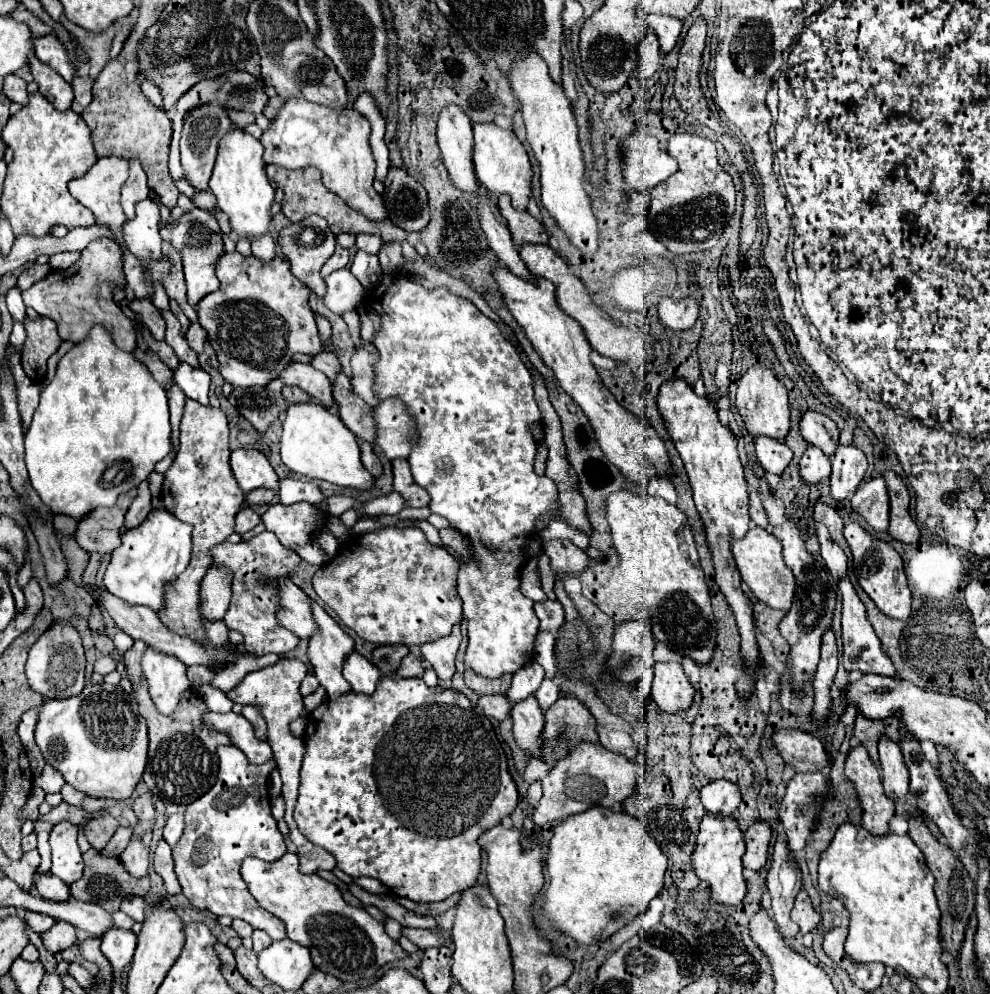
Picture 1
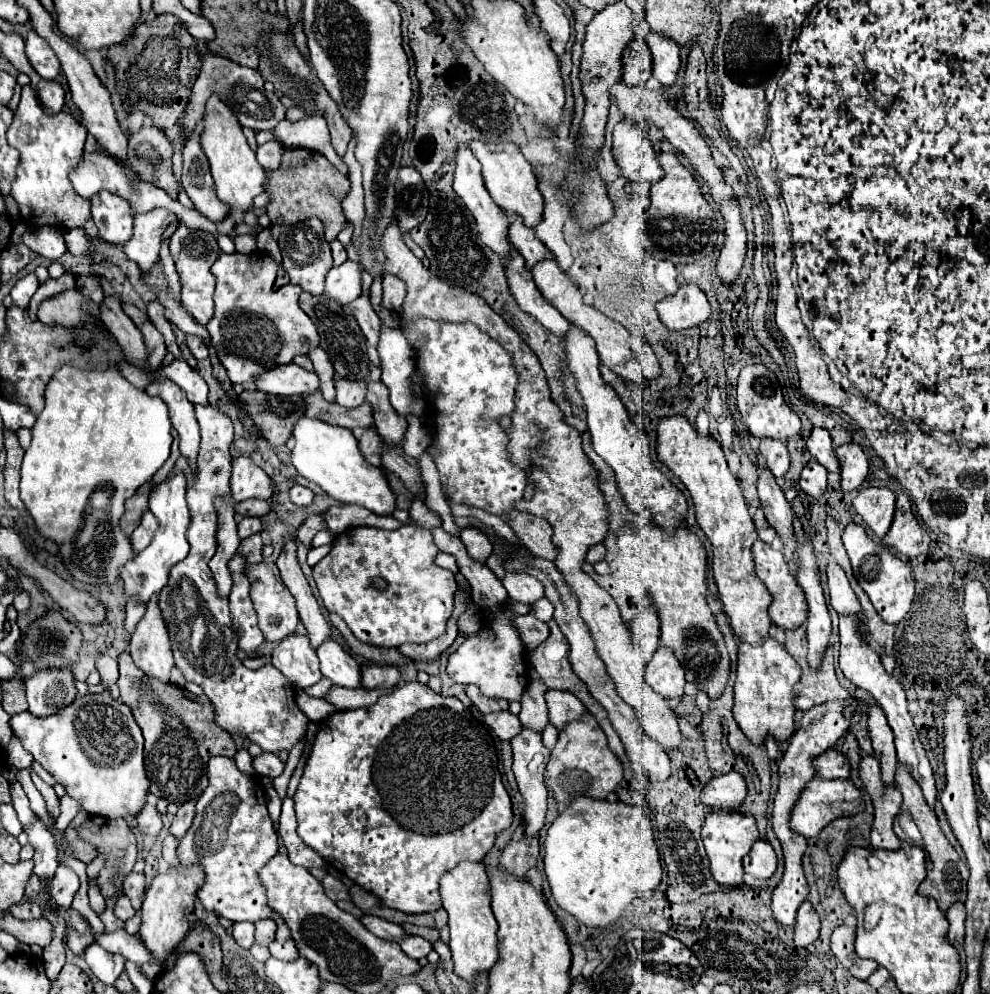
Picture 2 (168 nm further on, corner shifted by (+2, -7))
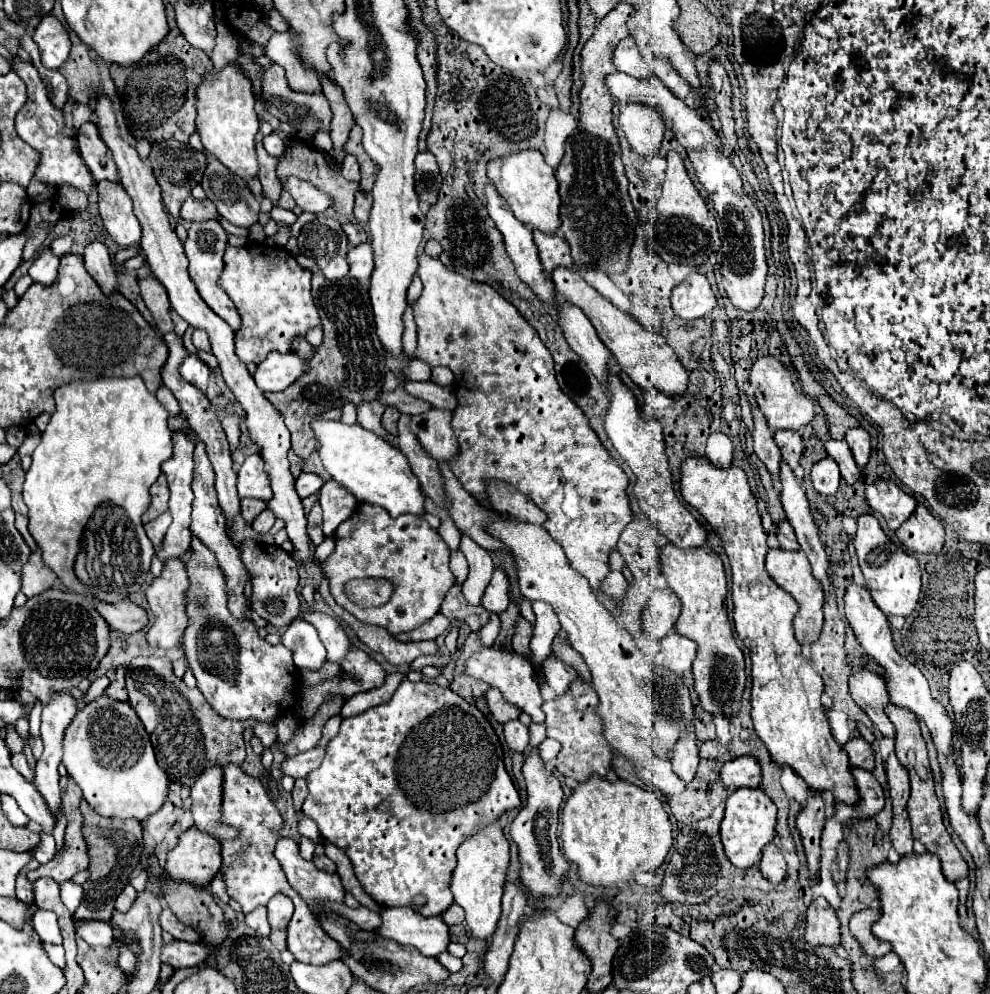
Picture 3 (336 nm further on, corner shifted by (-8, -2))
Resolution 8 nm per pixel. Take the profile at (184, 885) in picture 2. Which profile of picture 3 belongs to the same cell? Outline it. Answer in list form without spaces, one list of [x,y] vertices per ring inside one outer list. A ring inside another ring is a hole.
[[[186,830],[178,846],[168,852],[164,876],[168,882],[186,882],[196,888],[208,888],[220,872],[220,844],[206,832]]]

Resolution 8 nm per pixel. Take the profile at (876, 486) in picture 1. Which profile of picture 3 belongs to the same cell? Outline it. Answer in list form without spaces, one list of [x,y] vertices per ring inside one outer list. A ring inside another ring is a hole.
[[[892,480],[870,484],[866,488],[866,500],[870,508],[886,520],[890,530],[896,530],[902,522],[906,522],[912,510],[916,508],[914,496],[900,490],[900,486]]]

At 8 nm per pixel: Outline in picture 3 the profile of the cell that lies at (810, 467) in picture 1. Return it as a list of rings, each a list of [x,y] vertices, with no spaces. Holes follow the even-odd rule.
[[[824,458],[824,460],[814,464],[814,468],[812,468],[812,484],[814,484],[816,492],[820,492],[824,496],[836,494],[840,480],[842,480],[840,470],[838,470],[836,462],[832,462],[832,458]]]

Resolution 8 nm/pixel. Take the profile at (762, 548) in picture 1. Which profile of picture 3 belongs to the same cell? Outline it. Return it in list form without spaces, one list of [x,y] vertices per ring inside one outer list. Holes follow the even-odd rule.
[[[770,548],[766,554],[766,570],[770,574],[770,578],[788,594],[794,596],[794,600],[798,602],[800,610],[796,612],[792,626],[794,626],[794,634],[798,638],[798,642],[814,642],[822,630],[822,606],[824,606],[824,592],[822,586],[816,582],[816,578],[812,578],[808,560],[804,558],[804,554],[800,554],[798,550],[782,550],[782,548]]]

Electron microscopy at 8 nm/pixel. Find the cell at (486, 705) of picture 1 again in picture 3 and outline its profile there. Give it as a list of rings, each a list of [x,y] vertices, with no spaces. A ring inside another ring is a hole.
[[[508,720],[504,724],[504,736],[506,736],[508,746],[514,752],[524,752],[526,746],[528,746],[528,742],[530,742],[528,726],[524,726],[520,720]]]

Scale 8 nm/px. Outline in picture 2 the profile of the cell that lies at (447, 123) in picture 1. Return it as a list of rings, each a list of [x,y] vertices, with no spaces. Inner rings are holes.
[[[460,145],[458,149],[458,157],[456,157],[456,171],[454,171],[454,191],[460,195],[460,199],[464,201],[464,205],[472,211],[476,223],[478,223],[478,231],[480,231],[480,239],[494,251],[498,253],[502,259],[510,257],[512,251],[512,243],[508,243],[508,227],[510,227],[510,219],[508,215],[502,213],[502,209],[490,199],[490,193],[484,187],[482,175],[480,175],[480,163],[474,159],[472,151],[464,145]]]

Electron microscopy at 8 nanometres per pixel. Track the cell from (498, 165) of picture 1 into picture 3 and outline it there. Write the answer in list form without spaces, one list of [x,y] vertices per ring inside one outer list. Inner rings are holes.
[[[520,150],[508,156],[492,158],[488,162],[488,178],[492,178],[496,190],[502,198],[506,198],[514,216],[520,222],[538,228],[544,234],[556,232],[556,228],[560,226],[558,182],[554,178],[554,168],[544,162],[544,156],[538,150]]]

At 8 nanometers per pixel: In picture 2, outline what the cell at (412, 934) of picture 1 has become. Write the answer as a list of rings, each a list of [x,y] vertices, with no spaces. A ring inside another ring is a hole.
[[[362,915],[360,921],[366,925],[366,929],[370,933],[374,933],[380,939],[400,941],[404,937],[404,929],[400,925],[396,925],[396,923],[386,921],[386,919],[380,919],[380,917],[374,917],[374,915]]]

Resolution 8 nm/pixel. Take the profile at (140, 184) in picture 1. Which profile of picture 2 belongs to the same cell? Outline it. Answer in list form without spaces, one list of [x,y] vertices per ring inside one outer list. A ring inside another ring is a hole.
[[[100,191],[98,195],[94,195],[92,203],[94,203],[94,223],[98,227],[100,239],[112,245],[126,243],[132,235],[134,221],[132,217],[134,211],[130,203],[110,191]]]

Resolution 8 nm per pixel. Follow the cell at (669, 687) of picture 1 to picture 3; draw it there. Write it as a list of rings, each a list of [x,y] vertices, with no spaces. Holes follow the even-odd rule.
[[[672,632],[660,642],[660,652],[654,658],[654,664],[662,666],[678,676],[684,676],[686,672],[692,670],[694,656],[696,656],[696,642],[680,636],[680,634],[676,636]]]

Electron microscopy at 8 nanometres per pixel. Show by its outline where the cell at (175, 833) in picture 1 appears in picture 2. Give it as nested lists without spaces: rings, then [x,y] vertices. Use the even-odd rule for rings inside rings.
[[[186,801],[184,805],[178,807],[178,811],[174,815],[174,821],[170,825],[170,833],[176,839],[182,839],[186,835],[186,831],[190,829],[190,823],[194,819],[194,805],[196,805],[196,801]]]

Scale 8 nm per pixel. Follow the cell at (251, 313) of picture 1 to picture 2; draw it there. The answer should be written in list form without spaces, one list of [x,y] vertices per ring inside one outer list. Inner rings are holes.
[[[262,251],[248,255],[220,253],[216,263],[212,265],[218,287],[216,313],[206,325],[230,381],[242,383],[246,387],[250,387],[254,379],[266,369],[290,363],[296,355],[308,353],[312,347],[318,347],[320,341],[312,319],[298,305],[302,287],[296,287],[292,283],[276,287],[274,281],[278,265],[272,257],[258,253]]]

